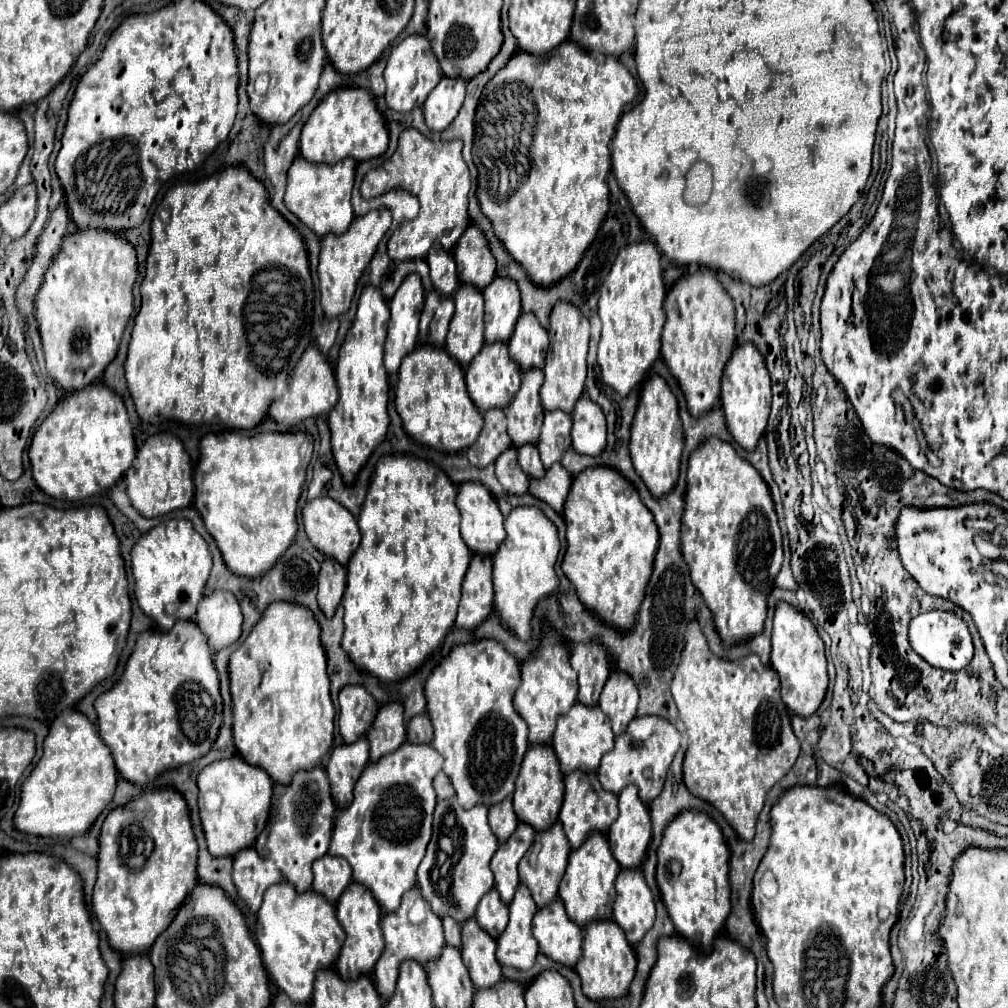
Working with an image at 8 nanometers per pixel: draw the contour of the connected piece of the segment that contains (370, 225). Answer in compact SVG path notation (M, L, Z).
M372 210L366 216L356 216L354 224L344 234L328 234L322 238L322 252L320 252L320 264L318 264L318 276L320 276L320 294L322 294L322 308L326 318L336 318L342 312L346 312L352 304L358 278L364 274L368 262L372 260L378 242L392 226L392 214L390 210Z

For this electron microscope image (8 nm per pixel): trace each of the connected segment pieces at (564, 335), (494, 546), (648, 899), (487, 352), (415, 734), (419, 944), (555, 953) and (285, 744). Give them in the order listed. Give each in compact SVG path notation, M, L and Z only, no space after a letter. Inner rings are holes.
M558 302L550 314L550 348L544 366L544 386L540 390L540 400L546 410L572 412L574 404L584 392L586 380L586 354L590 338L590 322L584 314L570 302Z
M466 482L458 486L456 506L462 514L462 538L476 554L494 554L506 538L504 516L490 492L482 484Z
M624 868L616 880L614 920L626 932L626 940L636 946L652 928L656 918L652 892L640 868Z
M504 342L486 344L482 352L474 358L474 364L470 364L470 368L466 370L466 388L472 402L478 406L478 410L486 412L490 408L506 408L520 388L520 378L522 372L518 364L510 360L508 346Z
M418 714L414 720L408 724L408 742L412 744L430 744L434 738L432 722L428 714Z
M418 886L410 888L410 892L406 892L398 910L384 914L380 926L384 932L384 952L378 958L376 968L374 968L374 984L380 992L380 996L388 1000L394 994L400 964L404 960L416 960L418 964L422 964L426 968L428 962L438 960L442 948L446 946L446 940L444 940L442 918L432 912L430 904L426 904L426 900L422 898Z
M556 898L554 902L546 904L546 908L540 908L536 912L532 932L534 932L534 938L538 940L540 952L550 956L552 960L558 960L560 964L566 964L570 968L574 968L574 964L580 960L580 956L582 956L582 930L568 918L560 898Z
M272 602L266 608L264 616L252 628L252 632L248 634L248 638L230 656L230 692L232 692L232 700L234 700L234 708L232 708L232 712L234 712L234 726L232 726L234 728L234 742L236 742L238 752L242 754L242 758L248 764L264 768L270 774L270 778L274 782L278 782L278 784L290 784L292 776L298 770L310 770L310 768L320 766L322 756L332 748L332 742L334 742L334 716L336 716L336 710L334 710L334 704L332 704L332 698L330 698L330 680L328 680L328 672L326 672L326 654L324 654L324 648L320 644L318 624L306 612L306 608L302 608L298 604L290 604L290 602ZM274 708L280 708L280 720L278 722L274 718Z

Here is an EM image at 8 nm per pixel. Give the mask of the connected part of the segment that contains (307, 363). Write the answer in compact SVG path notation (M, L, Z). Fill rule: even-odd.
M310 346L310 348L306 348L302 360L294 366L294 372L290 376L290 394L286 394L282 398L282 402L272 404L268 414L276 422L292 426L292 424L298 424L302 420L328 414L336 402L338 402L338 386L334 380L334 370L326 362L322 352L316 346Z

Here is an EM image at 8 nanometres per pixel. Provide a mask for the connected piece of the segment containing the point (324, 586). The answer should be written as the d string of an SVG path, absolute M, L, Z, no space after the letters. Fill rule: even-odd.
M326 558L318 576L318 604L322 612L332 618L338 604L342 602L346 586L346 570L336 560Z

